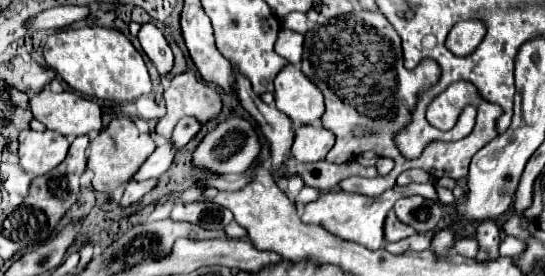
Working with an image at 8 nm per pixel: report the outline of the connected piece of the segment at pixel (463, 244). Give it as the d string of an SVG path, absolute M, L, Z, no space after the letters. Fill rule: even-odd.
M465 236L465 238L459 238L455 242L455 252L457 254L463 254L463 256L475 256L477 254L477 240L471 238L471 236Z

